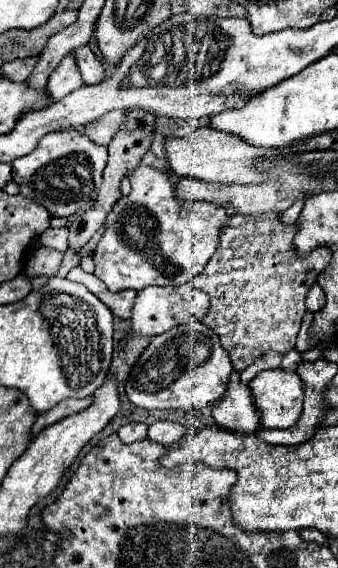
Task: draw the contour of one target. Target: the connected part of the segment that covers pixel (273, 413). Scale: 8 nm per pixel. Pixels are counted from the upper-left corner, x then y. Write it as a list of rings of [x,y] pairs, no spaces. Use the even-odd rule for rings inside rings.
[[[270,369],[258,373],[248,387],[254,407],[260,413],[260,427],[286,429],[298,421],[302,413],[304,387],[296,373]]]

